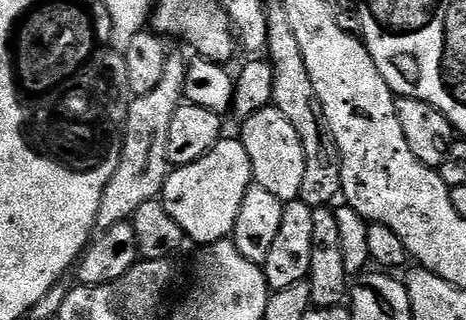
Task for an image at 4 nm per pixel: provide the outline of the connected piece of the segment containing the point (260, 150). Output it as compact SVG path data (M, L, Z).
M270 105L255 116L244 119L240 123L239 137L243 148L247 148L247 157L251 159L251 172L256 185L267 188L267 192L279 196L283 203L296 202L300 199L299 187L303 185L303 140L299 140L299 132L291 125L291 120L279 112L279 108Z

